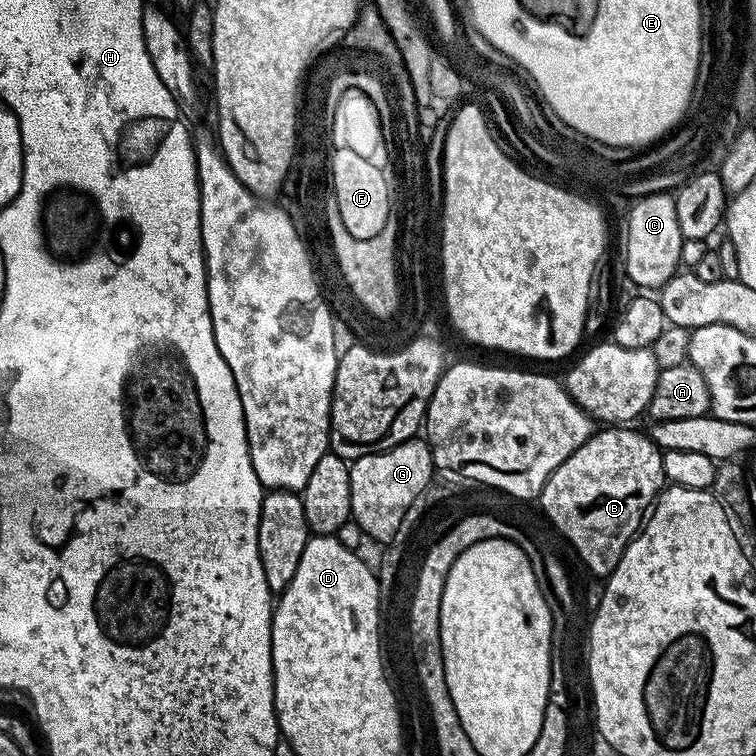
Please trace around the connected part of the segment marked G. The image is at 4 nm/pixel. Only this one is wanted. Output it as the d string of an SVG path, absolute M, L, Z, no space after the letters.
M413 438L394 446L385 452L375 452L359 456L350 464L350 506L352 507L351 519L356 520L363 535L375 537L381 542L386 542L397 522L404 517L404 508L414 508L414 505L423 497L427 486L434 473L432 451L427 439Z

